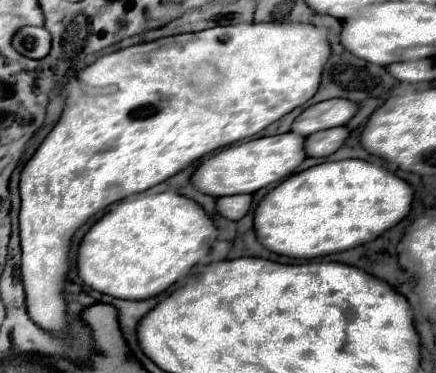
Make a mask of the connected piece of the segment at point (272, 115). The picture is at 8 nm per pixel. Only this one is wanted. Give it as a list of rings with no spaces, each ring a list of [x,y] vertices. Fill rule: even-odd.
[[[235,24],[235,26],[217,26],[217,28],[209,28],[209,30],[201,30],[201,32],[193,32],[193,34],[177,34],[177,36],[167,36],[167,38],[159,38],[153,42],[143,42],[143,44],[135,44],[111,54],[103,54],[101,58],[97,58],[93,64],[85,66],[83,70],[79,70],[65,86],[65,108],[63,114],[59,118],[59,122],[53,126],[53,130],[47,134],[47,138],[39,144],[39,148],[35,150],[35,154],[29,158],[29,162],[23,166],[21,170],[21,178],[19,178],[19,196],[21,196],[21,212],[19,212],[19,236],[21,236],[21,250],[23,250],[23,264],[21,264],[21,276],[23,276],[23,286],[25,286],[25,296],[27,296],[27,308],[29,308],[29,316],[45,330],[61,336],[67,332],[67,318],[65,318],[65,300],[63,300],[63,282],[67,280],[67,272],[69,272],[69,264],[67,264],[67,256],[69,256],[69,244],[73,238],[73,232],[83,226],[93,214],[97,214],[99,210],[107,208],[113,202],[119,202],[131,194],[139,194],[167,178],[171,178],[173,174],[177,174],[179,170],[183,170],[185,166],[189,166],[191,162],[199,160],[201,156],[223,148],[223,146],[231,146],[235,142],[241,142],[245,138],[255,136],[259,130],[267,128],[269,124],[273,124],[275,120],[279,120],[281,116],[289,114],[293,108],[303,106],[319,88],[321,82],[321,72],[323,66],[327,62],[331,54],[327,36],[323,30],[309,26],[309,24]],[[203,62],[211,62],[215,66],[219,66],[221,74],[225,76],[223,82],[207,92],[197,92],[185,76],[189,76],[189,72],[193,72],[199,64]]]

